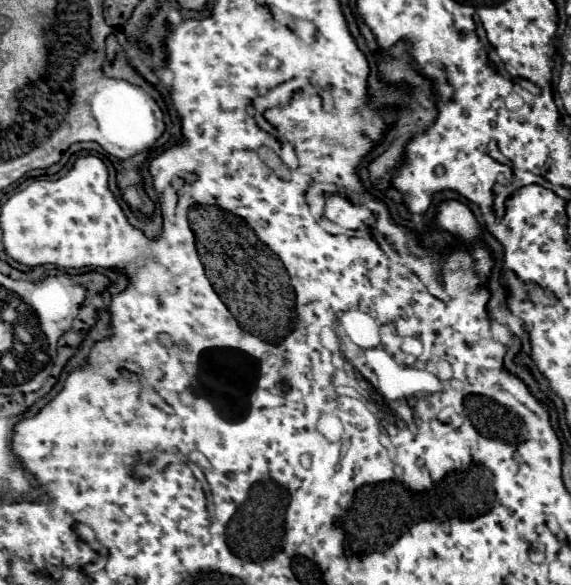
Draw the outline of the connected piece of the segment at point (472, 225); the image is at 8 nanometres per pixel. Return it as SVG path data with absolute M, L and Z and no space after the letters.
M445 201L437 213L437 227L447 229L457 235L461 241L473 241L481 237L479 223L467 205L459 201Z

